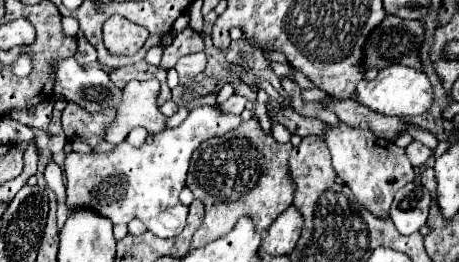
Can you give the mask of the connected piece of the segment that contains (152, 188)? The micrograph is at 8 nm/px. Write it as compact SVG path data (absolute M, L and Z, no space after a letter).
M197 107L179 127L153 135L153 141L143 147L121 143L121 147L115 147L111 153L69 153L65 159L65 205L69 211L87 207L111 219L113 225L129 223L137 217L157 237L177 237L186 225L189 211L179 201L179 191L185 187L193 151L201 141L223 135L239 125L241 117L237 115L221 113L215 107Z

